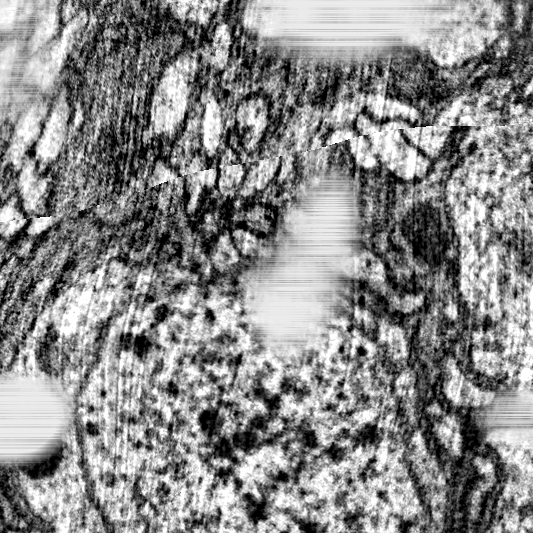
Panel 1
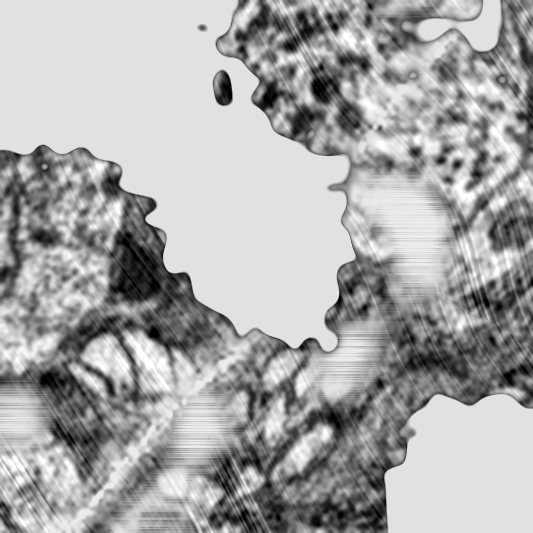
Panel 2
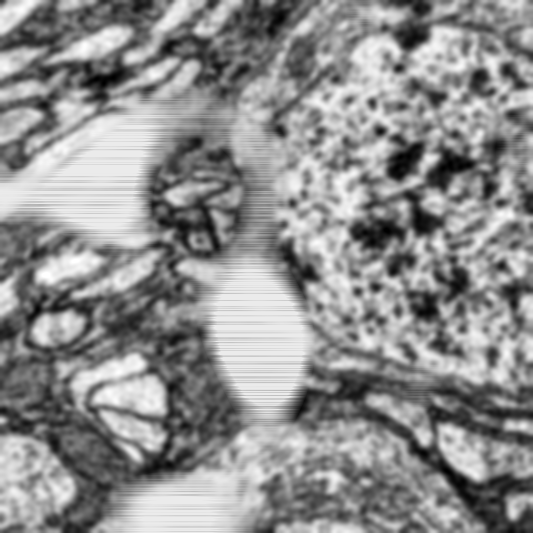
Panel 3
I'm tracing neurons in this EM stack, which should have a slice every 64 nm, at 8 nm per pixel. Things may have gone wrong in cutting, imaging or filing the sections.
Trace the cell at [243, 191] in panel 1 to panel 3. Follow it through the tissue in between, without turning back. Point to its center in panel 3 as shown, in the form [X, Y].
[141, 268]

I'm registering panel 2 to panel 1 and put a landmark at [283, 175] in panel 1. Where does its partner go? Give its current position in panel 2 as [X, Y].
[267, 348]

